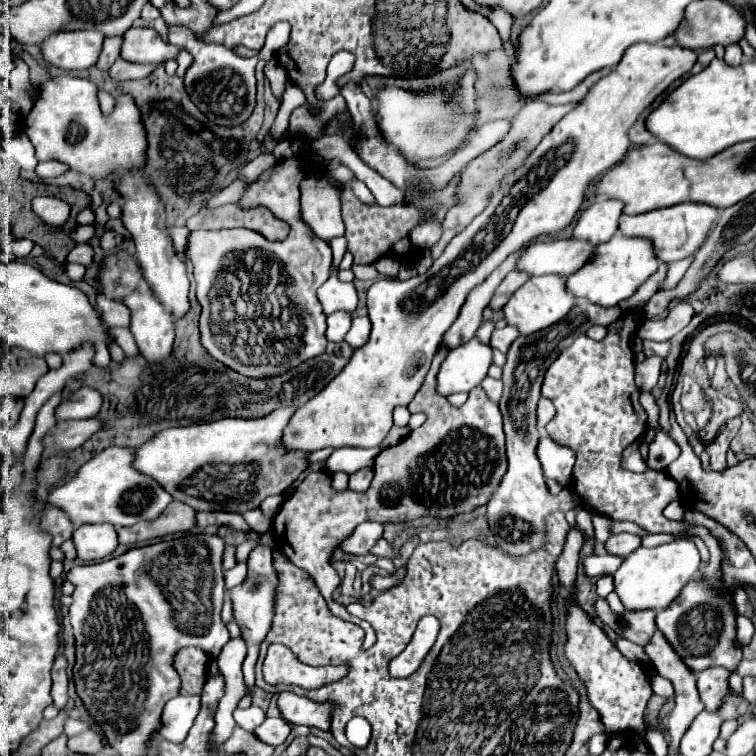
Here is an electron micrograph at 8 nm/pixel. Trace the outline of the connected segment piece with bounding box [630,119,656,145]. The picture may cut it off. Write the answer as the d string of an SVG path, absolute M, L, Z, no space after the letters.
M642 119L632 127L630 137L632 137L634 145L646 145L646 143L654 143L656 141L656 137L648 129L644 129L644 121Z

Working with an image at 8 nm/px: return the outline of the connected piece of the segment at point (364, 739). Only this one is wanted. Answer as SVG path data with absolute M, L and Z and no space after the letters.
M354 717L346 725L346 737L352 745L364 747L370 741L370 723L364 717Z

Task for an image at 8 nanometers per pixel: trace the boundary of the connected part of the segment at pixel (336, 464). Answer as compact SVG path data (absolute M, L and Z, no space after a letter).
M340 447L334 449L334 453L326 461L326 471L336 473L356 473L362 467L372 467L374 457L380 453L380 449L356 449L356 447Z

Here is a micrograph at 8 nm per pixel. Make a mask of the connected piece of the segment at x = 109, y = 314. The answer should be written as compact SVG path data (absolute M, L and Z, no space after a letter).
M98 293L96 303L98 303L98 309L102 311L102 321L108 327L130 327L130 311L122 303L110 301L102 293Z

